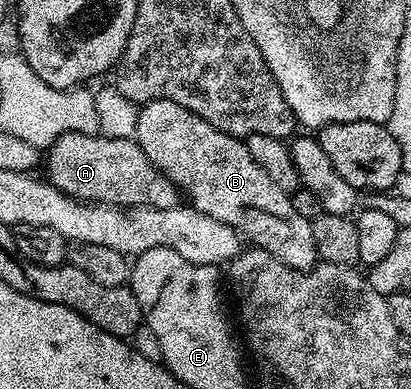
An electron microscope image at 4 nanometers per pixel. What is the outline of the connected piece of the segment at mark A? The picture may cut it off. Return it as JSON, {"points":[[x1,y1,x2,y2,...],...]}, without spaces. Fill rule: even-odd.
{"points":[[72,131,61,135,49,146,43,159,44,167,48,183,82,203,171,209,183,199,177,186,151,162,133,139,112,139,100,133,84,135]]}

